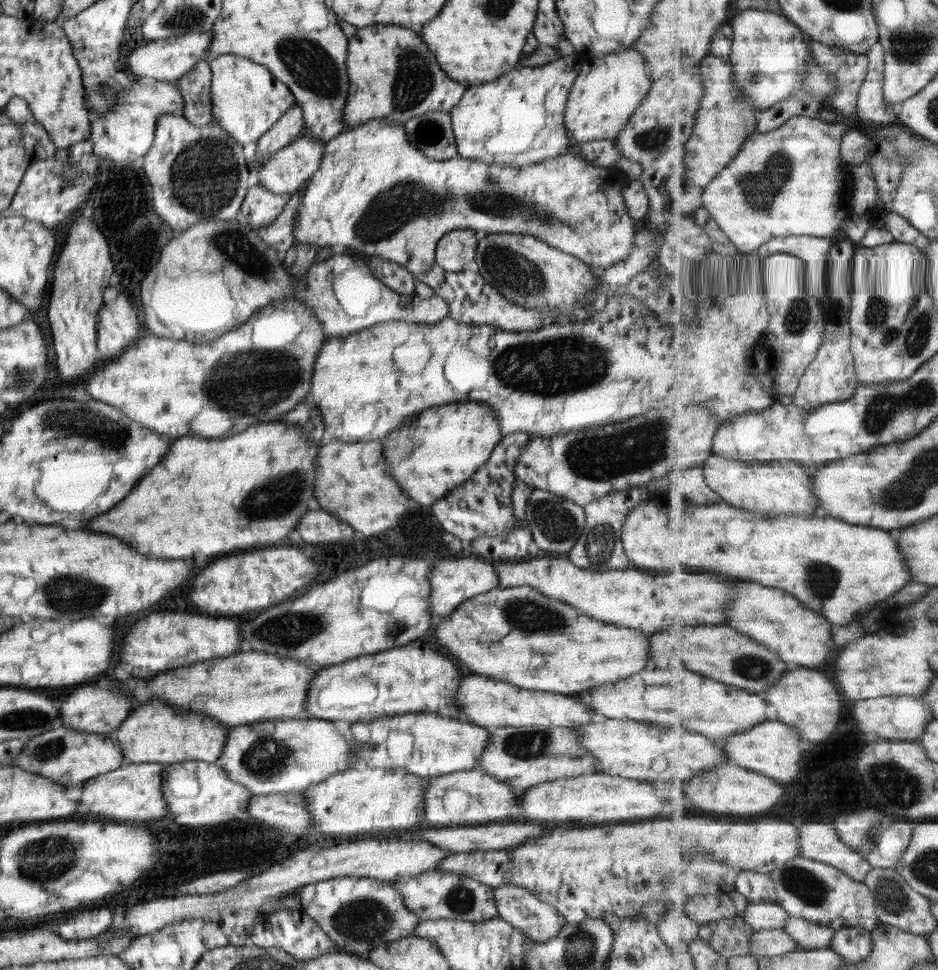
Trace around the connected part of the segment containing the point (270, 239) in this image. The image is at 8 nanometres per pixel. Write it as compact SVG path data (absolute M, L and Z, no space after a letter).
M301 191L290 194L282 208L281 214L271 224L258 230L261 240L275 248L279 254L284 254L294 242L294 218L297 205L300 203Z

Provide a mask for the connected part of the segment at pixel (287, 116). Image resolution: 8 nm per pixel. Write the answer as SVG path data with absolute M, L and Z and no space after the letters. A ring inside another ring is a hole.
M295 104L273 126L257 140L254 149L255 163L287 146L291 141L305 134L301 107Z

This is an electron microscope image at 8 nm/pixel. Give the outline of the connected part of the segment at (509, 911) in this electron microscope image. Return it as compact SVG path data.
M507 884L492 889L492 893L497 915L517 931L520 931L525 937L528 937L531 942L545 942L553 939L564 927L565 920L562 914L554 906L548 905L533 896L526 888Z

